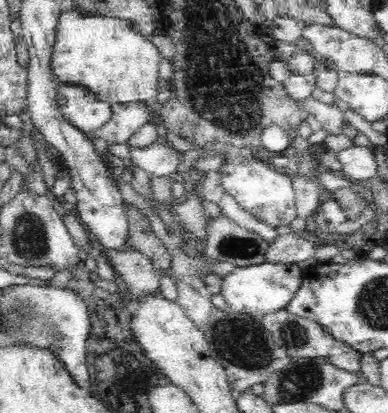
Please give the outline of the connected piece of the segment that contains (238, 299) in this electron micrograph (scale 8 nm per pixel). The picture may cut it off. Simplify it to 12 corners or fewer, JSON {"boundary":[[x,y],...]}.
{"boundary":[[297,264],[237,266],[221,279],[230,308],[254,317],[285,308]]}

